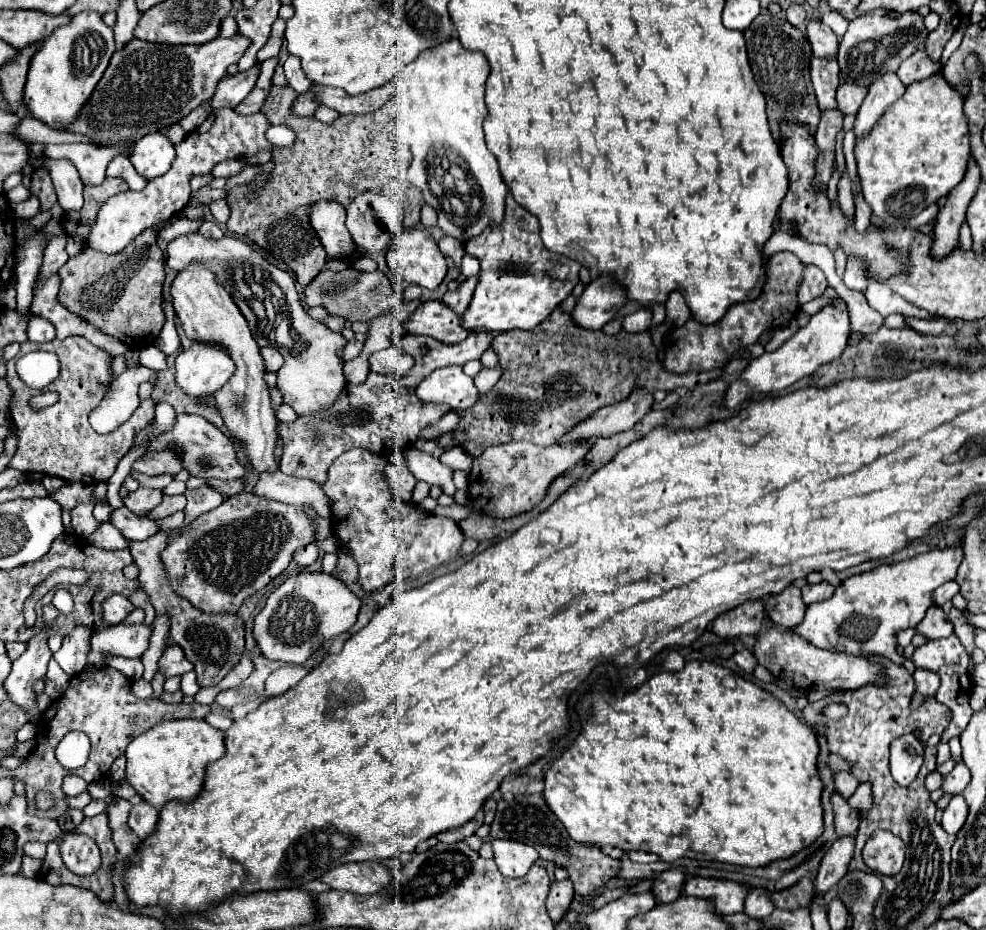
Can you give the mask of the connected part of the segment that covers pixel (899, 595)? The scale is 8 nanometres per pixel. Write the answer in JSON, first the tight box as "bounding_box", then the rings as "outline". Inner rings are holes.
{"bounding_box":[795,548,963,658],"outline":[[[935,548],[931,552],[913,556],[909,560],[903,560],[897,564],[881,564],[869,572],[851,576],[835,588],[835,594],[829,600],[807,606],[803,622],[795,626],[795,634],[799,634],[807,642],[823,650],[845,652],[853,656],[875,654],[875,656],[891,658],[897,652],[897,632],[905,628],[913,628],[923,620],[927,608],[933,606],[933,590],[949,580],[955,580],[955,570],[959,568],[961,560],[963,560],[961,548],[943,548],[943,550]]]}

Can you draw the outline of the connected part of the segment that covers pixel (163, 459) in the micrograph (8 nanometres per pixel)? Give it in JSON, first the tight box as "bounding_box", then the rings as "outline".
{"bounding_box":[133,448,183,476],"outline":[[[163,448],[163,450],[147,452],[147,454],[139,456],[133,462],[133,470],[141,472],[145,476],[159,476],[159,474],[175,476],[177,472],[183,470],[183,466],[181,466],[181,460],[177,458],[177,454],[171,452],[171,448]]]}

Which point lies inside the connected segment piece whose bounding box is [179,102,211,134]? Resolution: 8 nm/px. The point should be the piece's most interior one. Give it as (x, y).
(191, 121)

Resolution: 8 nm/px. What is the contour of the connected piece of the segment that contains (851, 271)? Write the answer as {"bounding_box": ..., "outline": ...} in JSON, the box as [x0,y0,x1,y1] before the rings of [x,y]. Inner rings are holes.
{"bounding_box":[845,258,869,292],"outline":[[[851,258],[847,262],[847,270],[845,270],[845,284],[853,290],[865,292],[867,284],[869,284],[869,274],[867,274],[867,266],[861,260]]]}

